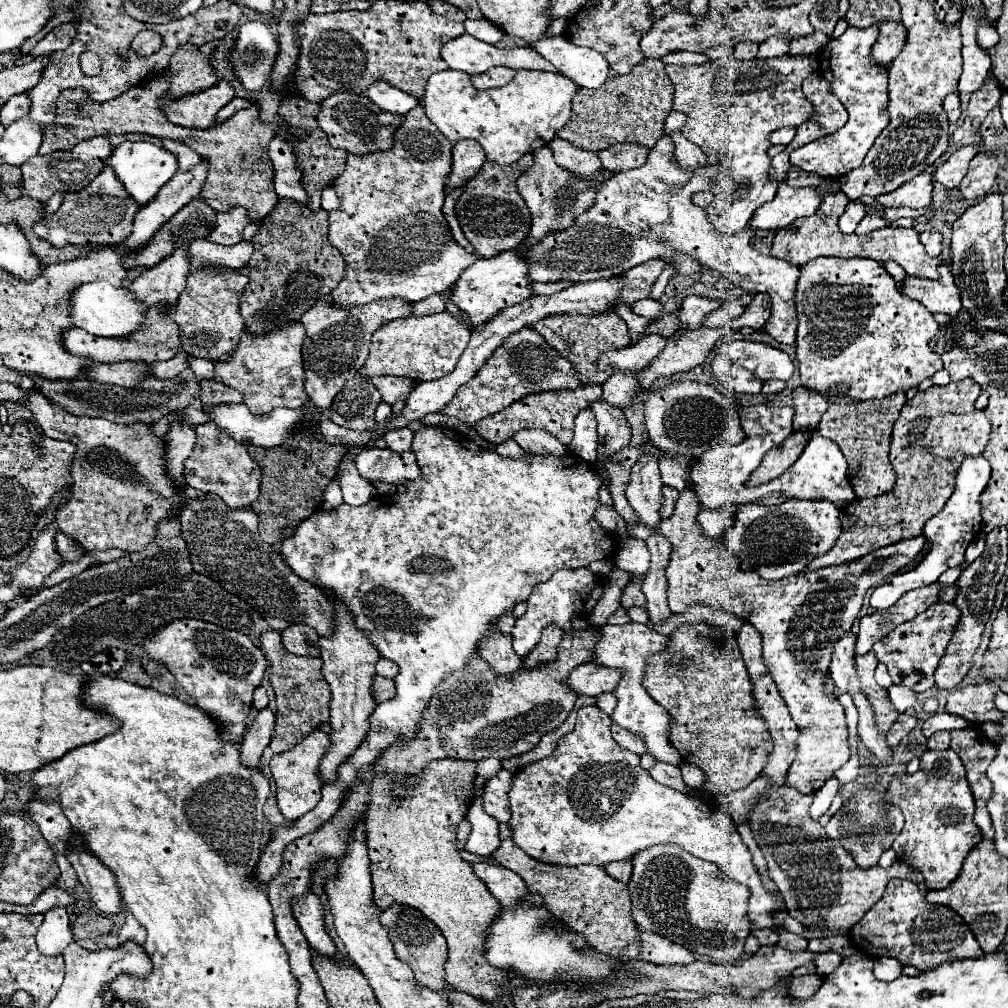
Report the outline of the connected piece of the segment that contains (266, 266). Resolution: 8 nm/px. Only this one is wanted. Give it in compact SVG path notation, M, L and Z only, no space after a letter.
M278 202L276 208L262 220L260 232L252 240L254 254L248 262L250 282L246 284L240 298L240 316L244 318L244 330L250 334L268 332L270 318L276 318L278 324L296 322L300 314L304 314L316 300L328 296L344 278L344 260L340 252L328 240L328 212L318 210L312 212L306 206L298 206L296 202Z

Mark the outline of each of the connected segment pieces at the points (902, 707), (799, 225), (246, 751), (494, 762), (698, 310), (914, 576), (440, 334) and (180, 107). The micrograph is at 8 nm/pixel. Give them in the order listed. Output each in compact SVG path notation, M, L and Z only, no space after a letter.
M892 684L892 686L888 688L888 694L890 694L890 700L892 700L892 704L896 706L898 712L906 712L906 708L918 704L916 692L914 692L914 690L908 690L906 686Z
M826 190L814 216L800 218L796 222L792 222L792 226L786 226L784 230L776 232L772 248L770 248L770 256L788 260L792 264L812 262L812 258L820 258L820 256L836 256L836 258L860 256L860 258L872 258L876 262L894 260L906 270L908 276L930 278L930 280L940 278L936 268L942 264L942 260L940 258L930 258L926 254L924 246L920 246L920 240L918 240L918 234L916 234L914 228L886 226L886 228L880 228L880 230L864 234L864 236L842 234L840 228L838 228L838 218L842 216L846 204L848 204L848 196L842 190Z
M264 708L258 712L256 720L250 724L242 738L242 752L240 760L246 766L258 766L260 764L260 754L264 748L270 744L270 736L274 730L274 714L270 708Z
M487 758L478 762L476 768L476 794L482 794L482 786L488 778L492 778L501 769L501 761L496 758Z
M688 296L684 302L682 302L682 308L680 308L680 314L682 314L682 328L686 330L694 330L702 324L702 318L716 310L720 306L720 300L716 298L706 298L706 296Z
M982 456L966 458L962 462L958 476L956 476L956 488L954 488L952 496L948 498L948 502L944 504L940 514L932 516L924 526L924 536L930 544L928 554L924 556L924 560L914 570L910 570L906 574L896 574L896 576L892 576L890 582L878 586L870 596L870 606L890 608L896 604L896 600L902 594L916 590L916 588L922 588L922 586L928 586L928 584L934 584L942 572L946 572L948 568L960 566L964 562L964 552L966 552L968 544L978 534L976 524L982 522L982 518L980 518L980 494L984 492L988 480L990 480L990 466Z
M448 310L432 316L410 316L384 324L374 336L370 356L360 368L362 376L408 376L412 380L438 380L450 374L464 352L472 330L460 324Z
M220 80L208 90L200 90L182 98L168 98L164 104L164 114L170 122L186 128L210 128L214 126L216 112L234 98L234 88L230 82Z

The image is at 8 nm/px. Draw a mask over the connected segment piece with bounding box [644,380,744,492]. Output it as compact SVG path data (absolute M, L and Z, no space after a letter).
M682 380L678 384L664 386L662 390L648 388L646 394L648 400L644 412L650 442L668 454L660 460L660 474L666 486L672 486L680 492L686 490L690 468L704 450L720 442L738 444L744 440L744 430L738 422L738 404L728 402L728 398L712 386Z

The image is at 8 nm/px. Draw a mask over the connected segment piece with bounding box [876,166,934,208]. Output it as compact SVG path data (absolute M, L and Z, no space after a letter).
M928 166L928 170L924 170L924 174L918 174L916 178L904 182L904 186L900 186L898 190L878 196L878 204L882 204L884 208L896 208L896 206L906 206L906 208L924 208L930 204L932 200L932 172L934 166Z

